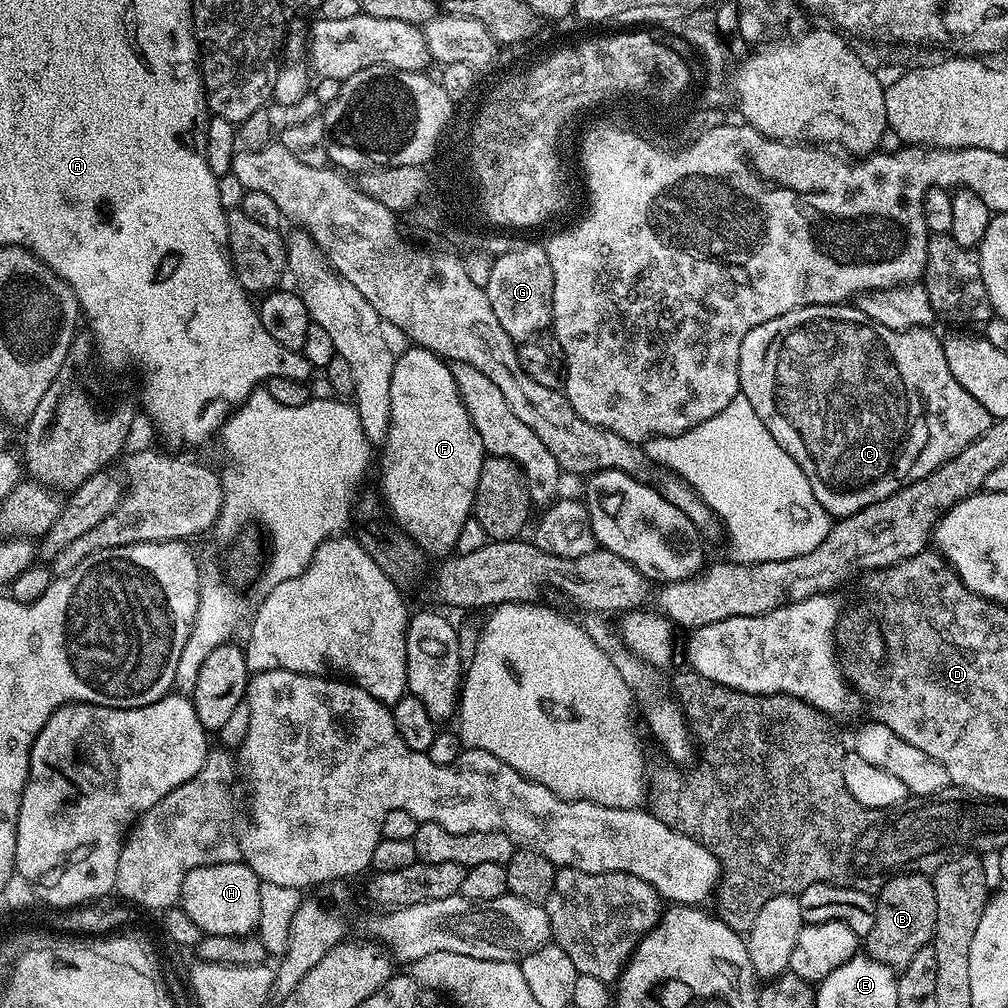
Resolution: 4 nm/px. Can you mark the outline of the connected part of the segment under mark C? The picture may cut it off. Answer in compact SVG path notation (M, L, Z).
M845 302L845 303L842 303L842 304L815 304L815 305L814 305L814 306L802 306L802 307L801 307L801 308L795 308L795 309L794 309L794 310L790 310L790 311L789 311L789 312L787 312L787 313L786 313L786 314L782 314L782 315L781 315L781 316L779 316L779 317L778 317L778 318L770 318L770 322L762 322L762 326L754 326L754 330L750 330L750 334L746 334L746 338L742 338L742 350L741 350L741 351L740 351L740 390L741 390L741 393L742 393L742 395L744 395L744 396L745 396L745 397L746 397L746 398L747 398L747 399L748 399L748 401L749 401L749 402L750 402L750 406L754 406L754 414L758 414L758 418L759 418L759 419L760 419L760 420L761 420L761 421L762 421L762 422L763 422L763 424L764 424L764 425L765 425L765 426L766 426L766 430L770 430L770 434L771 434L771 435L772 435L772 437L773 437L773 438L774 438L774 442L778 442L778 446L782 446L782 450L786 450L786 454L790 454L790 458L794 458L794 459L795 459L795 460L796 460L796 461L797 461L797 462L798 462L798 466L802 466L802 470L803 470L803 471L804 471L804 473L805 473L805 474L806 474L806 478L807 478L807 479L808 479L808 481L809 481L809 482L810 482L810 490L814 490L814 498L818 498L818 502L819 502L819 503L820 503L820 505L822 505L822 507L823 507L823 508L824 508L824 509L825 509L825 510L826 510L826 511L828 511L828 514L829 514L829 517L832 517L832 518L843 518L843 517L846 517L846 516L849 516L849 515L850 515L850 514L854 514L854 513L855 513L855 512L857 512L857 511L858 511L858 510L862 510L862 509L863 509L863 508L865 508L865 507L866 507L866 506L870 506L870 505L871 505L871 504L873 504L873 503L874 503L874 502L882 502L882 498L890 498L890 494L894 494L894 493L895 493L895 492L896 492L896 491L898 491L898 490L899 490L899 488L900 488L900 487L901 487L901 486L903 486L903 484L909 484L909 483L910 483L910 482L914 482L914 481L915 481L915 480L917 480L917 479L918 479L918 478L922 478L922 477L923 477L923 476L925 476L925 475L926 475L926 474L930 474L930 473L931 473L931 472L933 472L933 471L934 471L934 470L935 470L935 468L937 468L937 467L938 467L938 466L942 466L942 462L946 462L946 461L947 461L947 460L949 460L949 459L950 459L950 458L954 458L954 454L962 454L962 450L966 450L966 446L970 446L970 442L974 442L974 438L978 438L978 437L979 437L979 436L981 436L981 434L983 434L983 432L985 432L985 430L986 430L986 429L987 429L987 428L989 428L989 426L991 426L991 425L992 425L992 422L993 422L993 416L991 416L991 415L990 415L990 413L988 413L988 412L987 412L987 410L986 410L986 408L985 408L985 407L984 407L984 406L982 406L982 403L980 403L980 402L978 402L978 400L977 400L977 399L976 399L976 398L974 398L974 397L972 397L972 396L971 396L971 394L970 394L970 393L967 393L967 392L966 392L966 390L964 390L964 389L963 389L963 388L962 388L962 386L960 386L960 385L959 385L959 384L958 384L958 381L957 381L957 379L956 379L956 378L954 378L954 376L953 376L953 374L952 374L952 373L951 373L951 372L950 372L950 368L949 368L949 367L948 367L948 365L947 365L947 362L946 362L946 354L945 354L945 353L944 353L944 346L943 346L943 343L942 343L942 340L941 340L941 337L939 337L939 338L938 338L938 337L936 337L936 336L935 336L935 334L934 334L934 333L932 333L932 332L928 332L928 331L932 331L932 330L927 330L927 329L924 329L924 328L921 328L921 327L919 327L919 328L910 328L910 329L908 329L908 331L906 331L906 332L899 332L899 331L898 331L898 330L890 330L890 329L889 329L889 328L887 328L887 327L886 327L886 326L882 326L882 325L881 325L881 324L879 324L879 323L878 323L878 322L874 322L874 321L873 321L873 320L871 320L871 318L869 318L869 316L867 316L867 315L866 315L866 314L865 314L865 312L863 312L863 310L861 310L861 308L859 308L859 306L853 306L853 305L852 305L852 304L851 304L851 303L848 303L848 302Z

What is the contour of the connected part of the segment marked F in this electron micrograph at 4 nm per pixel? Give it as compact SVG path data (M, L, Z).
M408 346L408 349L401 356L399 353L395 357L392 365L392 377L390 378L390 430L382 451L384 451L384 492L382 491L382 499L392 519L403 528L413 542L424 549L425 553L448 551L451 553L458 542L458 534L462 534L462 526L466 526L466 522L473 515L476 487L478 486L479 474L482 471L486 453L482 446L482 438L462 402L449 361L445 360L443 356L435 356L433 352L425 348Z

